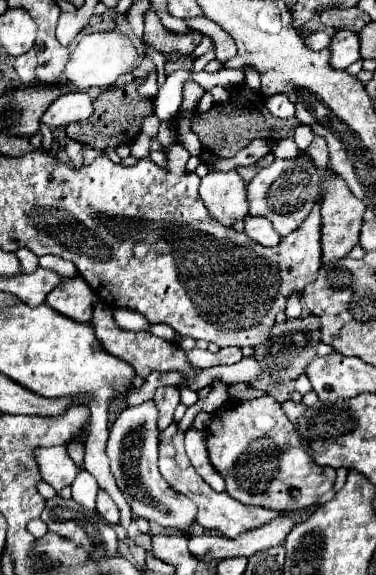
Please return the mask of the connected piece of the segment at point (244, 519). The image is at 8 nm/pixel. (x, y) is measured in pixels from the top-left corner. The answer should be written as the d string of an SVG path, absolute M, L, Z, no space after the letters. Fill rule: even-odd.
M172 423L166 431L162 431L162 437L160 437L160 473L162 477L182 495L186 495L188 499L192 499L198 507L198 523L204 527L204 529L214 529L216 533L224 535L224 537L238 537L242 535L244 531L250 531L250 529L258 529L266 523L270 523L272 519L276 517L282 517L282 515L292 515L292 513L280 513L280 511L270 511L270 509L264 509L264 507L248 507L248 505L242 505L238 503L236 499L232 499L230 495L226 495L226 491L218 493L214 491L192 467L192 463L188 461L186 457L186 451L184 451L184 431L178 429L176 423Z

